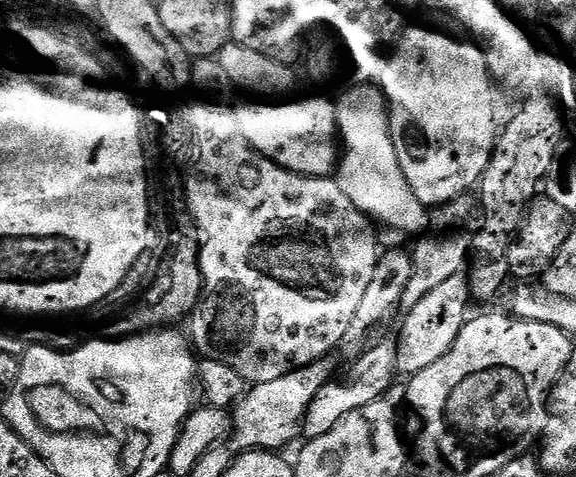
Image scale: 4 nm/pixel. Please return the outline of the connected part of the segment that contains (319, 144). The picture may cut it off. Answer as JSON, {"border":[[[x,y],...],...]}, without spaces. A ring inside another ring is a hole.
{"border":[[[311,97],[308,101],[291,101],[288,105],[275,105],[279,103],[263,103],[267,105],[243,105],[233,113],[233,124],[246,141],[255,148],[256,153],[275,164],[294,173],[306,177],[331,177],[336,172],[337,162],[341,157],[339,137],[339,124],[335,118],[336,106],[322,101],[319,97]]]}

